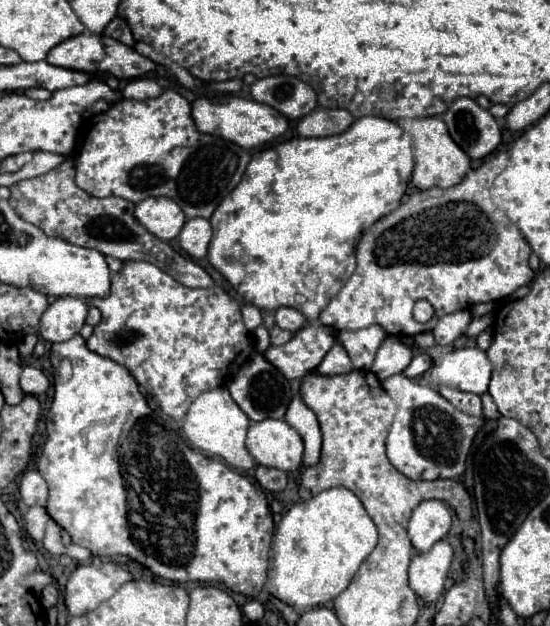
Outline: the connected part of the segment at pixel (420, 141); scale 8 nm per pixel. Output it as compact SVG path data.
M416 118L416 120L402 120L400 126L412 136L412 152L414 152L414 170L412 170L412 184L418 190L428 190L434 186L450 188L456 186L470 170L470 158L448 134L448 128L442 118Z

